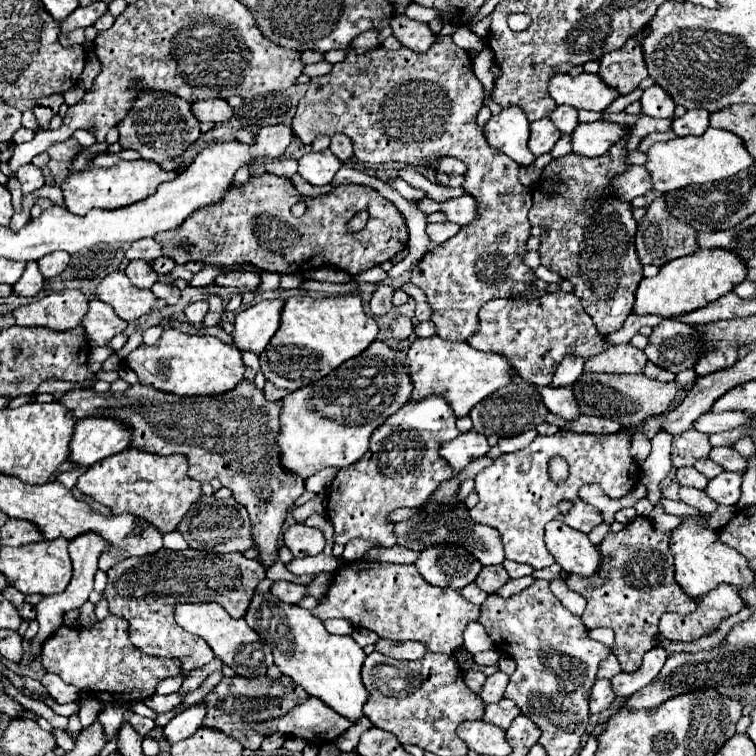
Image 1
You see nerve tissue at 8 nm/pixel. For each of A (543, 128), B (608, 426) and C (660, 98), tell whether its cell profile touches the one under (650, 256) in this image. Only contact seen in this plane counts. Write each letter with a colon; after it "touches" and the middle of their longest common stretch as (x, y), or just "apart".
A: apart
B: apart
C: apart

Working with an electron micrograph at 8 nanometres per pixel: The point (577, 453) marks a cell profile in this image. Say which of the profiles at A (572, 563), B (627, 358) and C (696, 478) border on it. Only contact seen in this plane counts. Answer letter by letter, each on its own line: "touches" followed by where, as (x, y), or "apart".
A: touches (563, 523)
B: apart
C: apart

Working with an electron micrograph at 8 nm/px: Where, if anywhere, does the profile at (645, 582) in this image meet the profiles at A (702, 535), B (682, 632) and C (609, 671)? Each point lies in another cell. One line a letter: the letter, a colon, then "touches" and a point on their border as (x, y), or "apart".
A: touches (674, 571)
B: touches (677, 613)
C: touches (617, 660)

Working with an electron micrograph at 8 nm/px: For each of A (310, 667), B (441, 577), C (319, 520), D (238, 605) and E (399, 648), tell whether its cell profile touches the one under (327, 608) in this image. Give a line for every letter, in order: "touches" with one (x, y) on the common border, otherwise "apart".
A: touches (317, 616)
B: touches (432, 583)
C: apart
D: apart
E: touches (406, 640)

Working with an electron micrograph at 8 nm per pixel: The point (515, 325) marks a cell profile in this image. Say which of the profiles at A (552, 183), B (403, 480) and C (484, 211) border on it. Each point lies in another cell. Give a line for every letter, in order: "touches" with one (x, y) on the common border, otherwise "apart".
A: touches (588, 315)
B: apart
C: touches (485, 303)

